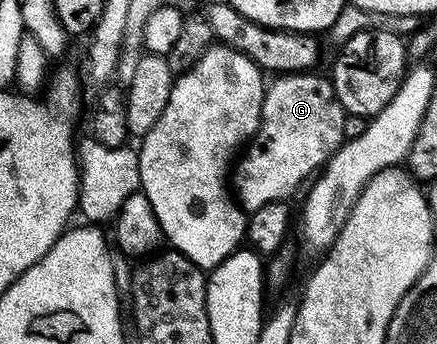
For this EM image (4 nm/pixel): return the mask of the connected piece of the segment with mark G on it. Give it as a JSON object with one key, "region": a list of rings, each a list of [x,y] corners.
{"region":[[[312,71],[286,73],[273,76],[267,82],[256,136],[247,142],[246,148],[239,154],[234,165],[234,172],[230,177],[231,184],[234,186],[235,200],[241,209],[251,211],[262,207],[262,203],[291,198],[291,193],[300,184],[303,186],[323,166],[324,162],[344,144],[343,119],[345,111],[340,106],[340,100],[336,97],[331,80],[327,76],[315,77],[315,75],[316,73]]]}

